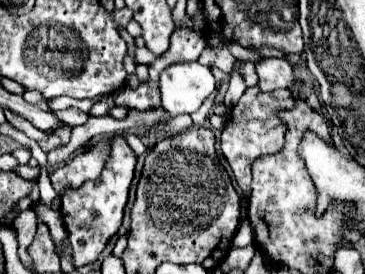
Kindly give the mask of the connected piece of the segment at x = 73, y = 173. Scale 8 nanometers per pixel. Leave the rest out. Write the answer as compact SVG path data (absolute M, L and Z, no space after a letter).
M110 138L100 140L96 146L92 146L92 150L78 154L72 162L56 168L56 170L50 174L52 186L54 186L54 190L58 192L58 200L52 204L54 210L60 208L60 196L64 194L64 190L66 190L68 186L78 188L78 186L84 184L86 180L94 180L96 176L100 176L100 172L102 172L102 168L104 168L104 160L106 160L106 156L108 156L108 140L110 140Z

